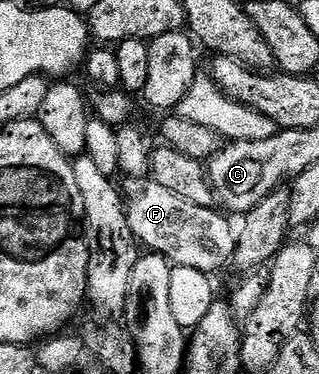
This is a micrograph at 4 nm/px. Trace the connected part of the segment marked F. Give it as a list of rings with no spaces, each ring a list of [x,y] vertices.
[[[146,182],[146,186],[127,202],[131,232],[146,251],[163,255],[174,266],[199,268],[199,272],[210,276],[233,262],[237,230],[224,213],[216,214],[216,209],[191,204],[191,200],[175,196],[175,192],[163,188],[163,184],[158,182]]]

